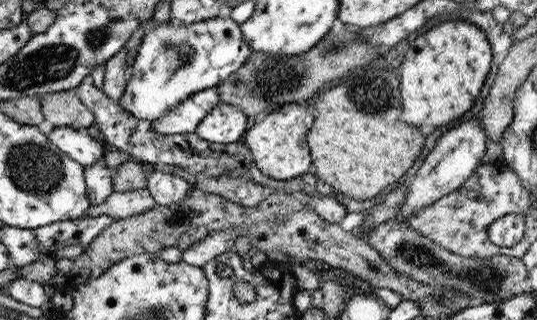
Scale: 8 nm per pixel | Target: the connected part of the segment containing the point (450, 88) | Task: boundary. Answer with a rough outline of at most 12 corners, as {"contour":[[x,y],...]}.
{"contour":[[446,20],[400,68],[402,121],[466,115],[492,67],[476,25]]}

